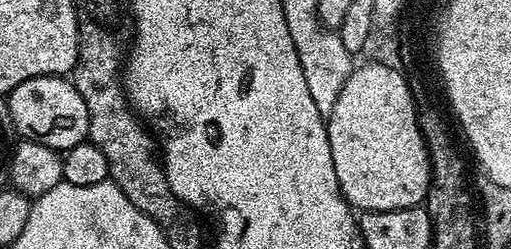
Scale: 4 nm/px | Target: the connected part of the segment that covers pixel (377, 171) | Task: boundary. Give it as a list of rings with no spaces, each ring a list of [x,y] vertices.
[[[381,62],[354,65],[339,98],[335,100],[335,106],[327,115],[325,127],[331,140],[331,160],[335,164],[341,195],[350,207],[361,212],[420,206],[429,194],[429,181],[433,175],[433,169],[429,167],[429,149],[425,147],[425,138],[417,123],[418,107],[409,90],[410,79],[396,68],[384,66]]]

